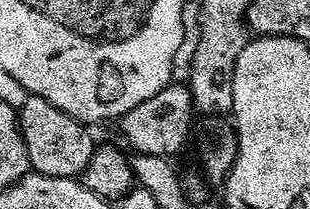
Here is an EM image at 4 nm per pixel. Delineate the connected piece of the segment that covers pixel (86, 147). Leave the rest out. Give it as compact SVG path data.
M28 96L18 111L22 143L26 143L26 155L31 172L51 177L79 178L88 168L94 142L88 134L89 126L83 121L58 111L54 103L46 103L41 97Z

